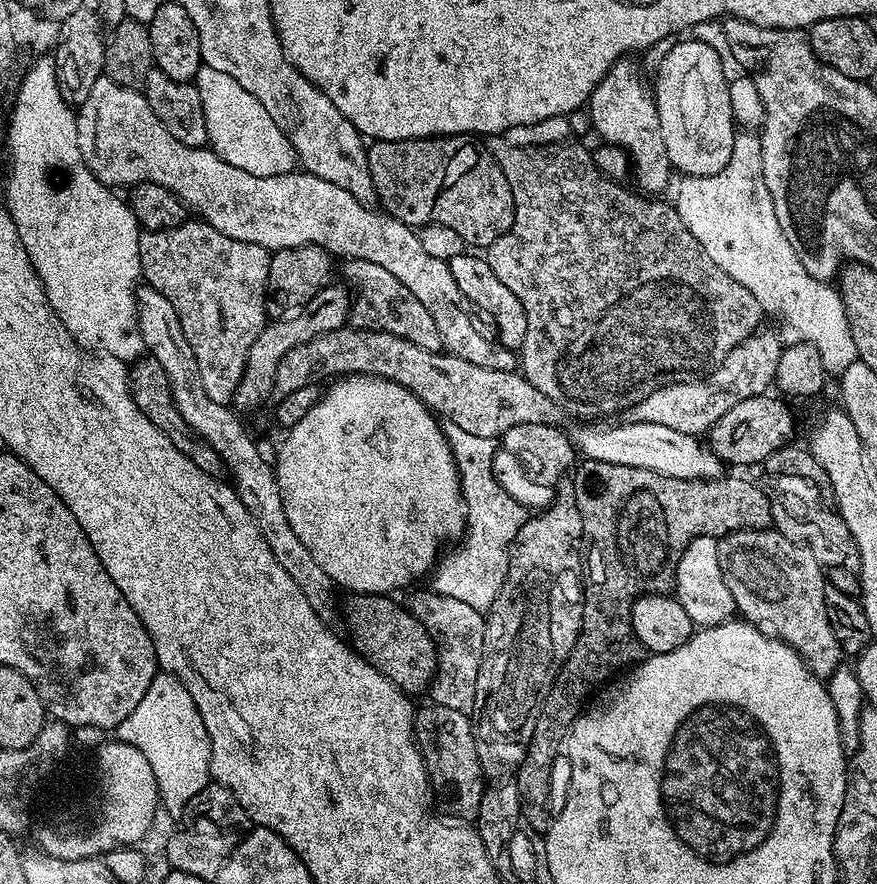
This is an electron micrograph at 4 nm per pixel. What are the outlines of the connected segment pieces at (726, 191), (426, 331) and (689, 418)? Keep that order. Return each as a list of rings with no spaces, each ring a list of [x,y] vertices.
[[[737,131],[734,138],[734,150],[730,150],[730,162],[718,170],[718,174],[705,176],[684,176],[681,179],[680,189],[676,192],[674,206],[686,222],[686,230],[698,238],[702,250],[710,254],[710,258],[734,282],[742,282],[754,298],[758,298],[761,308],[765,313],[780,319],[784,327],[782,336],[788,344],[804,341],[812,343],[821,355],[822,366],[825,373],[839,374],[844,372],[851,364],[857,363],[854,337],[850,334],[850,322],[846,322],[846,310],[839,291],[829,281],[814,278],[806,266],[794,254],[794,246],[790,246],[786,234],[782,234],[782,226],[778,223],[778,214],[774,214],[774,202],[770,202],[770,190],[766,190],[766,178],[762,174],[762,146],[760,137],[755,131]]]
[[[348,258],[343,264],[343,279],[354,289],[351,327],[365,328],[368,332],[389,332],[431,352],[438,352],[444,348],[444,339],[434,323],[430,310],[426,310],[426,306],[422,306],[422,302],[418,302],[418,298],[414,298],[414,294],[410,294],[410,290],[406,290],[406,286],[402,286],[402,282],[394,278],[394,274],[390,274],[390,270],[385,270],[378,266],[378,262],[369,260]]]
[[[757,330],[748,336],[718,366],[708,373],[706,378],[693,378],[687,382],[668,382],[655,388],[637,404],[627,409],[627,423],[658,422],[658,426],[670,426],[682,434],[699,437],[707,433],[733,406],[738,406],[742,398],[754,398],[765,395],[773,387],[779,356],[782,351],[782,340],[772,332]]]

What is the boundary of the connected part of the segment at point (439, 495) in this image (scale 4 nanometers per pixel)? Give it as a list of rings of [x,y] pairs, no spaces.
[[[349,374],[323,389],[320,400],[306,413],[306,418],[293,428],[287,429],[284,441],[276,452],[274,467],[276,481],[282,490],[282,506],[286,506],[286,518],[298,534],[298,539],[306,545],[306,550],[314,557],[314,562],[326,570],[333,585],[348,594],[379,596],[395,593],[395,588],[404,588],[418,576],[431,573],[437,567],[440,547],[447,540],[456,542],[464,535],[466,517],[464,515],[464,498],[460,495],[460,472],[456,468],[456,460],[452,456],[452,448],[448,444],[441,421],[437,419],[431,408],[427,408],[410,390],[392,380],[384,380],[381,376],[365,376]]]

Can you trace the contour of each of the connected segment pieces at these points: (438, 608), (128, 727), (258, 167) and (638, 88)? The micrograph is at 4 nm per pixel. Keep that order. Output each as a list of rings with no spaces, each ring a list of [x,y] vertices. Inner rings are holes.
[[[434,590],[414,593],[406,600],[406,607],[417,616],[422,626],[426,626],[436,644],[436,676],[430,685],[431,703],[450,706],[450,710],[475,713],[478,670],[484,645],[485,613],[461,602],[459,598],[440,596]]]
[[[157,671],[150,690],[142,694],[142,702],[134,706],[130,718],[114,730],[124,743],[142,752],[150,770],[154,770],[156,795],[161,809],[172,816],[180,816],[191,805],[193,798],[212,780],[210,770],[210,738],[206,734],[206,722],[190,698],[190,690],[182,686],[177,676],[169,672]]]
[[[202,66],[198,70],[194,85],[201,96],[202,114],[206,122],[208,135],[207,147],[218,154],[230,166],[238,166],[238,170],[246,170],[255,176],[273,176],[295,172],[298,168],[296,151],[291,142],[278,130],[278,122],[270,118],[266,106],[250,94],[250,90],[242,90],[230,74],[222,74],[222,70]]]
[[[636,58],[618,60],[616,65],[600,79],[592,92],[586,109],[591,116],[594,132],[607,143],[623,148],[630,157],[630,168],[636,172],[639,191],[644,194],[660,194],[674,176],[672,163],[664,152],[664,139],[660,129],[660,119],[656,109],[656,97],[653,89],[644,81],[640,73],[640,64]]]

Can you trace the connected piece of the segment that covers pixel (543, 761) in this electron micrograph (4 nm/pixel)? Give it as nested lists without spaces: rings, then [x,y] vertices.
[[[581,459],[575,465],[570,479],[578,502],[578,514],[582,514],[586,541],[584,613],[580,623],[580,637],[576,640],[574,650],[566,658],[562,670],[544,698],[548,704],[548,716],[544,716],[540,732],[534,732],[530,738],[524,760],[514,773],[514,783],[520,795],[520,815],[523,823],[528,823],[527,827],[533,833],[547,833],[548,827],[552,825],[554,808],[548,805],[552,800],[552,771],[556,768],[556,759],[559,756],[561,759],[572,723],[584,711],[593,693],[605,682],[611,681],[621,671],[619,668],[623,664],[632,666],[645,659],[646,649],[632,635],[633,602],[640,596],[662,596],[675,589],[676,567],[686,546],[694,538],[719,538],[729,532],[741,532],[747,528],[768,530],[773,527],[772,507],[767,491],[763,487],[759,488],[752,480],[727,476],[714,480],[683,480],[654,474],[654,470],[642,470],[638,466],[618,466],[614,462]]]

